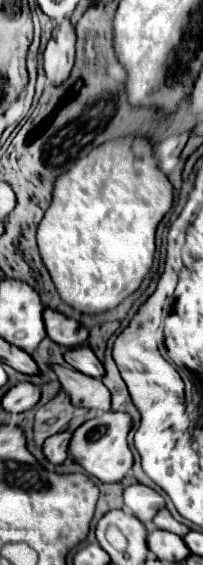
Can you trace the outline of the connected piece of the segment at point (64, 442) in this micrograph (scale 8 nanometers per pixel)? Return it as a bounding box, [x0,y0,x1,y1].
[42,432,70,464]

